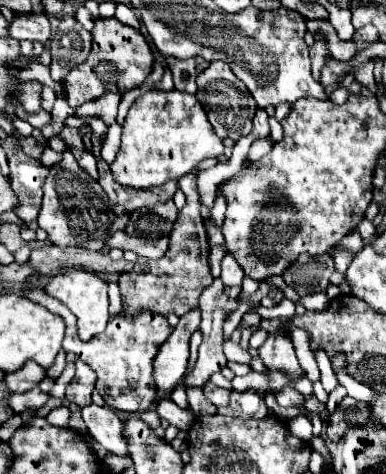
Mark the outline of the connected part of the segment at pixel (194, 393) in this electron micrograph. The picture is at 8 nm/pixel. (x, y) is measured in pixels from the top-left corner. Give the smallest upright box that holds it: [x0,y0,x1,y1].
[187,388,217,416]

